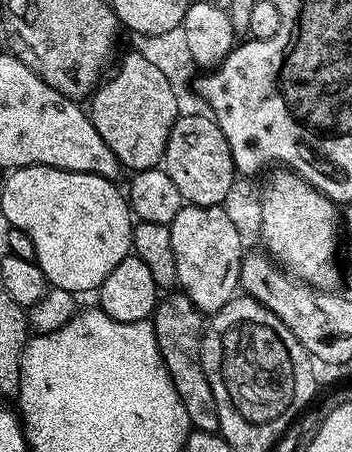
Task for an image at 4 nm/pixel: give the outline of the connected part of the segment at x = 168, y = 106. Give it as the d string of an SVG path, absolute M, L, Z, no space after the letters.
M132 50L116 65L113 80L100 85L91 97L87 112L93 121L99 138L115 154L122 169L133 168L134 173L156 169L165 159L167 138L178 113L174 91L166 75L147 62L138 50Z

